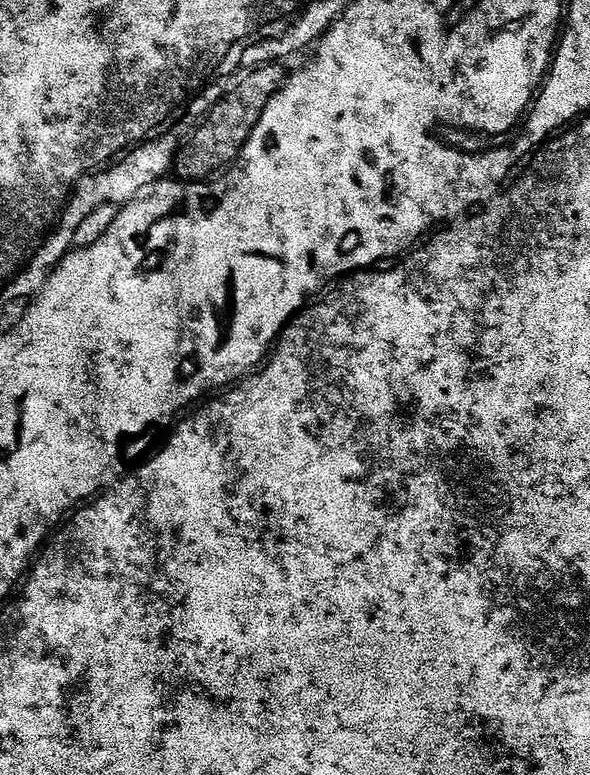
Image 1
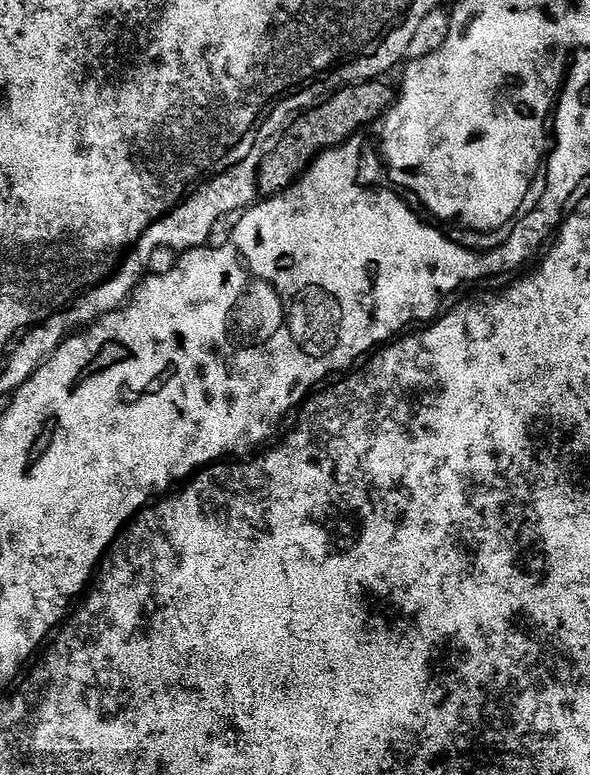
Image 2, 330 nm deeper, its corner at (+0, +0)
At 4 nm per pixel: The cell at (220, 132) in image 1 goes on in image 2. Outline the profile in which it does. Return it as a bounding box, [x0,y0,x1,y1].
[256,79,394,197]

